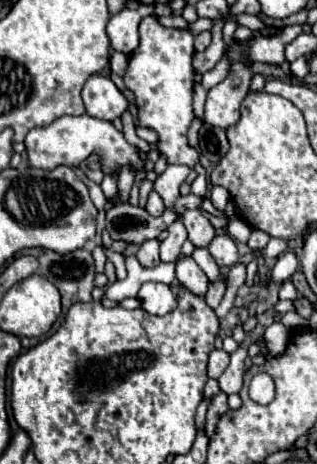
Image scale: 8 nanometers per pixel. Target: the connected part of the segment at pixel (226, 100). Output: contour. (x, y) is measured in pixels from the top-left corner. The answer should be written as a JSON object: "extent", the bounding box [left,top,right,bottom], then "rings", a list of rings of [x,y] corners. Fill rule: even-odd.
{"extent":[203,43,251,127],"rings":[[[235,43],[229,51],[225,51],[229,59],[233,61],[231,73],[227,75],[225,81],[215,85],[207,93],[205,101],[205,115],[203,121],[215,127],[231,127],[239,123],[239,107],[245,95],[249,93],[249,83],[251,83],[251,73],[249,73],[249,63],[245,63],[241,47]]]}

